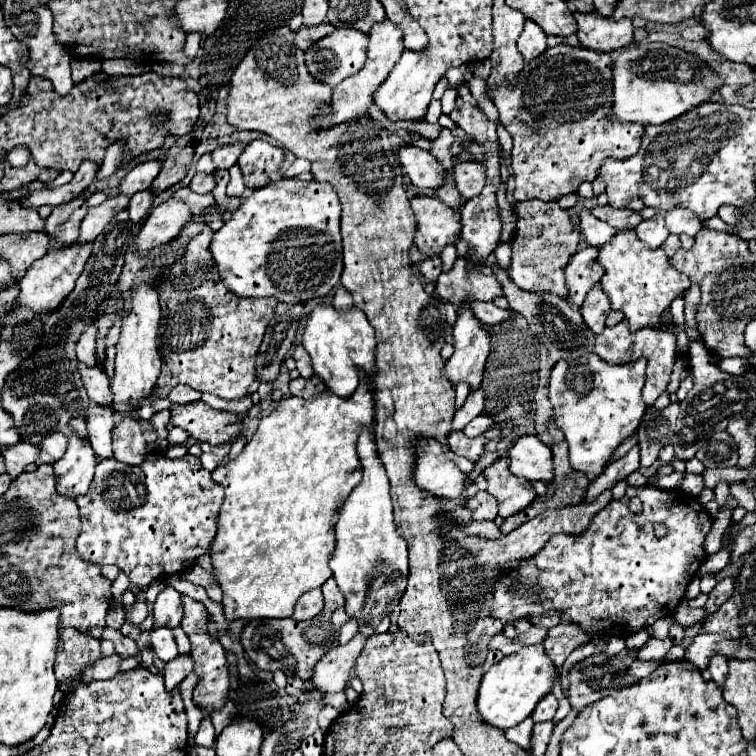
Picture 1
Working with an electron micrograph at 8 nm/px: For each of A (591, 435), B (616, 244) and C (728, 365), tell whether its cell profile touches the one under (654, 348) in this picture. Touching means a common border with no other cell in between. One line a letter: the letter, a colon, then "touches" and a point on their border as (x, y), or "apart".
A: touches (629, 362)
B: touches (644, 325)
C: apart

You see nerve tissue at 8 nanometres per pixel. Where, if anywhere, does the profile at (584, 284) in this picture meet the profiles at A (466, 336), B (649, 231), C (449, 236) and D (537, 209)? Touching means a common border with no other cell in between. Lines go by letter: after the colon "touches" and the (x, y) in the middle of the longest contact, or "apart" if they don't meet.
A: apart
B: apart
C: apart
D: touches (564, 275)

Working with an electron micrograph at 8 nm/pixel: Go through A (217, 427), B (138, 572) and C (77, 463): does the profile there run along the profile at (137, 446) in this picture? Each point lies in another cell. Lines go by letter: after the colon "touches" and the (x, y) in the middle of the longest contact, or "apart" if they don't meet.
A: apart
B: touches (133, 464)
C: apart

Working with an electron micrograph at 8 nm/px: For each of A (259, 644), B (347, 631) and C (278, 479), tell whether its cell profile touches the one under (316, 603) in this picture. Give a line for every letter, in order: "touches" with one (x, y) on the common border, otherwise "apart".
A: touches (317, 614)
B: apart
C: touches (301, 596)

